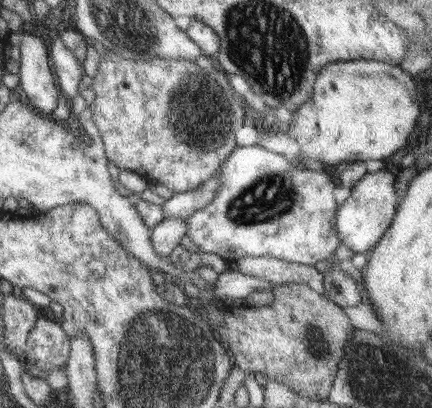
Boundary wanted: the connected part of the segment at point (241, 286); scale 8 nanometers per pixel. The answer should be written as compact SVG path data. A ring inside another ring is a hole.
M231 267L228 271L218 274L218 280L214 282L212 291L216 298L227 302L227 299L246 298L260 288L275 291L277 286L270 281L242 274L235 267Z

